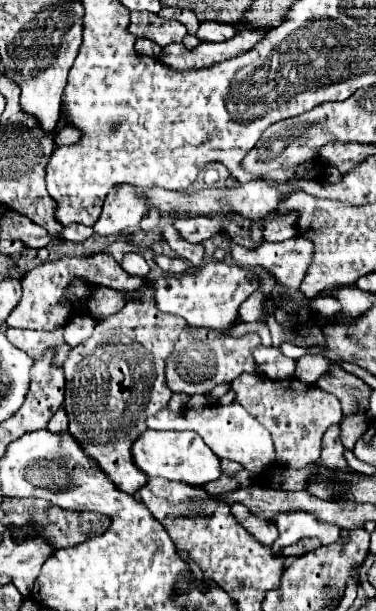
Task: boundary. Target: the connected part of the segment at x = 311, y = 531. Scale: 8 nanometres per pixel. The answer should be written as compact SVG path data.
M292 511L292 513L278 513L274 517L278 527L278 539L272 543L274 553L280 553L284 547L304 539L304 537L318 537L324 545L334 543L340 537L340 527L320 521L310 513Z

